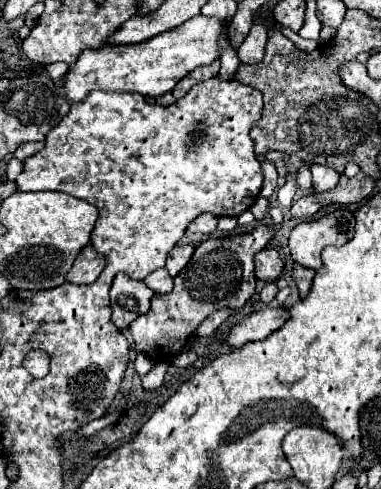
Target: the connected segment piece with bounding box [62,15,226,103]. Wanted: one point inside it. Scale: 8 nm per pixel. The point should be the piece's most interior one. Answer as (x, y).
(152, 67)

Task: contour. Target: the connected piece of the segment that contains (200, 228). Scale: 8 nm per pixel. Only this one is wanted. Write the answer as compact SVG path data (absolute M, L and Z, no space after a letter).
M202 213L198 215L190 225L188 225L188 231L190 233L214 233L216 231L216 223L218 223L218 217L212 215L212 213Z

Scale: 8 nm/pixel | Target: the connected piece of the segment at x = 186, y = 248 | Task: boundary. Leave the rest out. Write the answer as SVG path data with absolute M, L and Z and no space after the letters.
M176 245L170 253L168 253L168 259L166 259L166 269L172 277L178 275L178 271L190 261L194 253L194 245Z

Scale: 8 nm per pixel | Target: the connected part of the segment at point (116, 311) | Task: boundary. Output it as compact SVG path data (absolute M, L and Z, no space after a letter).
M118 273L110 287L112 321L118 329L126 329L136 317L150 311L152 291L144 281L134 281L124 273Z

